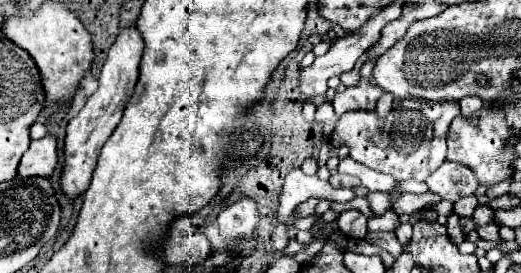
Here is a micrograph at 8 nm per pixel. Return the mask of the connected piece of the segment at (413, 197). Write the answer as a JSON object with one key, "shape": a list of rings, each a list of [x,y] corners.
{"shape":[[[431,191],[426,192],[426,194],[402,194],[400,200],[394,204],[394,212],[398,216],[402,216],[404,212],[406,214],[416,214],[418,210],[422,210],[424,206],[428,203],[439,203],[442,198],[432,193]]]}

